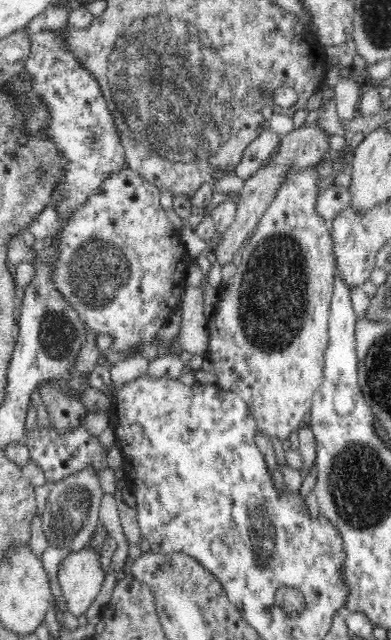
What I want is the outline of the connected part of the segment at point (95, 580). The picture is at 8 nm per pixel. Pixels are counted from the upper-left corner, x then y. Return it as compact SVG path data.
M93 548L71 552L59 565L59 585L66 606L74 616L86 613L99 595L104 582L104 571Z

